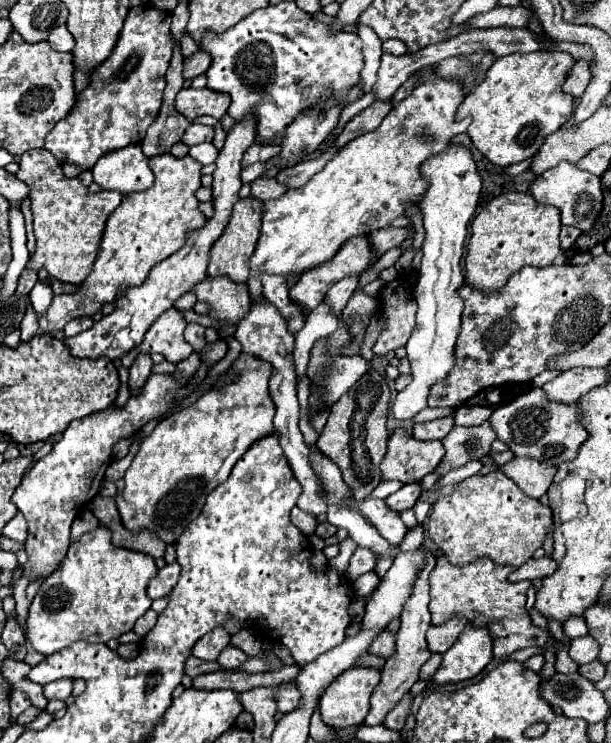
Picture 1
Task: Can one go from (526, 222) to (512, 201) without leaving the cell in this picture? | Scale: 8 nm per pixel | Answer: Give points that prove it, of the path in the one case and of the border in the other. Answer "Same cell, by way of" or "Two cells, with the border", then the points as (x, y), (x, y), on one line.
Same cell, by way of (530, 204)

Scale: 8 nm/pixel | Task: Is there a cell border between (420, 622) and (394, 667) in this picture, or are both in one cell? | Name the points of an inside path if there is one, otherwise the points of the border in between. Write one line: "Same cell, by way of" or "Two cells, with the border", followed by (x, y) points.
Same cell, by way of (407, 643)

